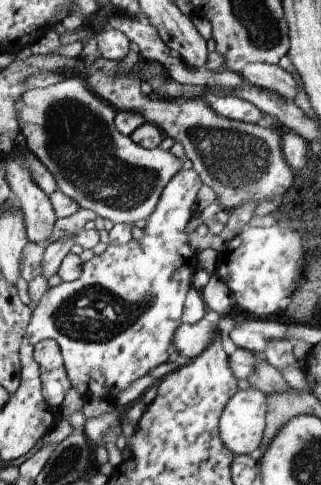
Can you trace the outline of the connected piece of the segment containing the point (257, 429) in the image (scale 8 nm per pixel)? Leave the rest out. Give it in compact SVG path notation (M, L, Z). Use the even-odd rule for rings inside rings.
M254 388L234 394L220 416L223 444L236 455L253 455L263 439L266 416L268 395Z

